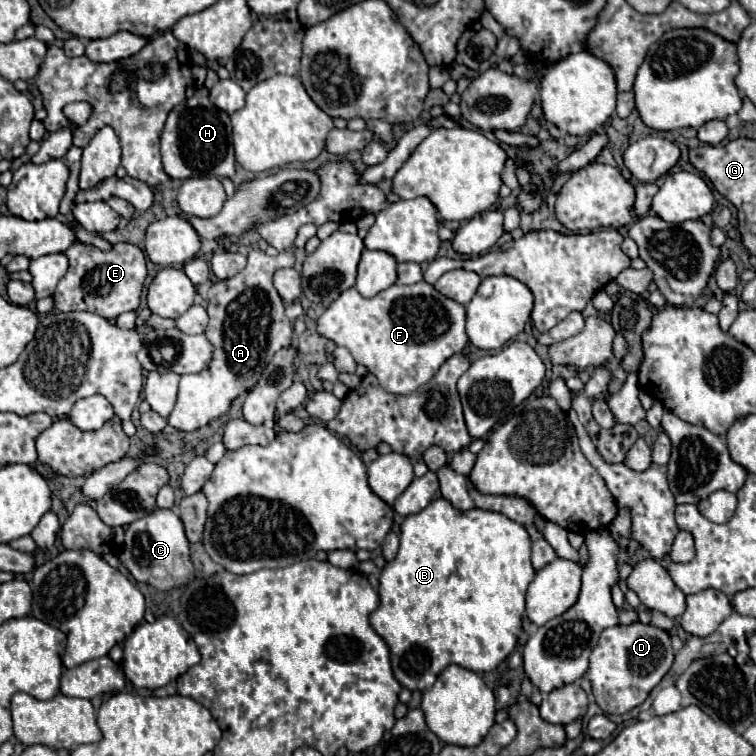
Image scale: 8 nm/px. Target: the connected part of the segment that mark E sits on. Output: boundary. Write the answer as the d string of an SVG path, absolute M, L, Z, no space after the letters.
M81 242L73 244L67 252L69 272L63 276L55 290L55 308L59 312L87 310L107 320L115 320L123 312L137 310L147 276L145 254L135 244L115 244L111 252L103 252L95 246Z

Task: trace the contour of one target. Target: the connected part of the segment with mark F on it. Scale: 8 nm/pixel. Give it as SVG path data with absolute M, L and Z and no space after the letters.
M417 282L411 286L393 284L373 298L363 298L355 288L349 288L317 320L317 332L333 340L337 346L349 348L355 362L367 366L367 370L377 376L381 388L391 394L411 394L421 384L429 382L447 358L463 352L469 342L465 332L465 306L439 294L427 282Z

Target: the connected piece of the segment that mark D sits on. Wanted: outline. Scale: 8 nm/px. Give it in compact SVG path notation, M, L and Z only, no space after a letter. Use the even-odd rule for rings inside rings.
M629 624L613 626L603 630L595 650L589 658L587 678L593 686L593 696L597 706L605 714L625 714L645 702L649 692L661 682L673 664L673 650L669 634L651 624Z

